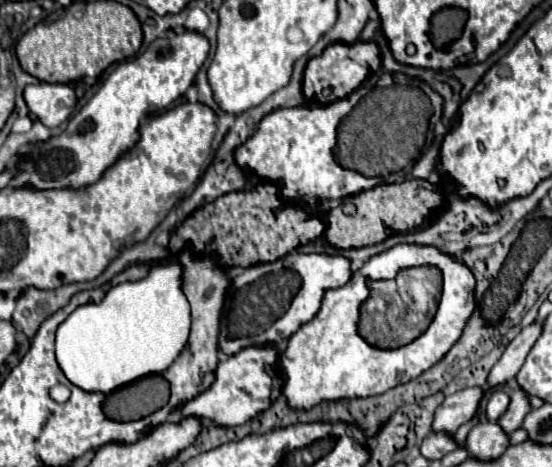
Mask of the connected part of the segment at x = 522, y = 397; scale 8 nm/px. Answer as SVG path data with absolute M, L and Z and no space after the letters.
M514 387L510 393L510 405L502 419L498 419L496 423L502 427L502 431L506 431L506 435L512 435L522 425L528 411L530 411L528 395L520 387Z

